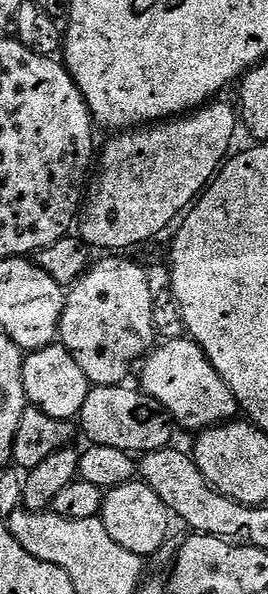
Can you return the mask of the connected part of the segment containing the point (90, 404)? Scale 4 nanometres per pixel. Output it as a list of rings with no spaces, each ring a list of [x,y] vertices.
[[[125,384],[99,385],[91,388],[88,399],[84,399],[84,407],[80,414],[87,442],[104,447],[116,447],[131,455],[167,448],[171,444],[170,436],[176,432],[170,412],[159,401],[142,392],[141,388],[126,388]]]

